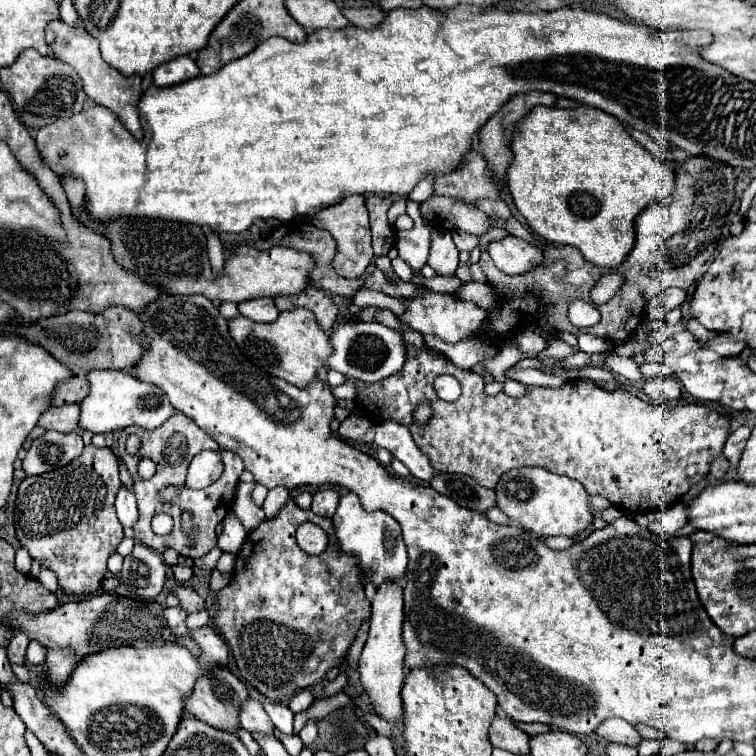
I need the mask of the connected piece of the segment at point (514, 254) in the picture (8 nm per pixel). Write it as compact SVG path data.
M507 235L489 243L489 257L507 275L521 275L543 261L543 251L525 239Z

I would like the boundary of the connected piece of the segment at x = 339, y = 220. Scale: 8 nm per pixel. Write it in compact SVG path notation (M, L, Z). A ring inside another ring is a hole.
M361 195L345 197L345 201L331 205L327 209L321 209L317 215L313 215L311 223L333 235L333 239L337 243L337 253L333 257L333 269L335 269L337 275L347 277L347 279L355 279L367 269L367 265L373 259L373 249L371 249L369 213L367 213L367 207L365 207L365 199Z

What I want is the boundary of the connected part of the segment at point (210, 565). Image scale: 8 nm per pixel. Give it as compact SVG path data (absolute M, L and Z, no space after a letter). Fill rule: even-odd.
M215 547L215 549L211 549L205 557L197 559L197 561L195 561L195 567L203 569L203 571L213 571L215 565L217 565L217 561L219 561L219 555L221 555L221 551Z

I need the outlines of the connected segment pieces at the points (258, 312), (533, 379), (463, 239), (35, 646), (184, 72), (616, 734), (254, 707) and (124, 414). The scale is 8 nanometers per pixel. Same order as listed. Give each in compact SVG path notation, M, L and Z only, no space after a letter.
M269 297L241 301L237 307L239 307L239 313L241 315L245 315L251 321L259 321L259 323L271 323L279 315L273 299L269 299Z
M509 369L507 377L519 381L523 385L541 385L541 387L559 387L565 383L563 379L545 375L539 369Z
M453 231L453 241L459 251L467 251L467 253L471 253L479 245L479 237L465 231Z
M31 641L27 647L27 661L31 665L43 665L45 663L45 647L39 641Z
M183 55L183 57L177 57L177 59L157 67L153 71L153 85L171 87L171 85L183 83L183 81L189 81L197 75L199 75L199 67L195 65L195 61L187 55Z
M611 717L611 719L605 719L597 731L595 731L599 737L603 737L605 741L611 741L611 743L621 743L621 745L629 745L629 747L637 747L641 743L641 735L639 731L623 721L623 719L617 719L617 717Z
M249 699L245 705L241 705L239 723L241 723L241 727L247 729L249 733L259 731L259 733L271 735L273 729L275 729L273 723L271 723L271 719L269 719L267 713L263 711L261 703L259 703L259 701L253 701L253 699Z
M89 371L87 381L89 395L79 405L79 429L87 429L91 433L107 433L115 429L125 429L129 425L155 429L175 413L159 387L143 383L125 371Z

